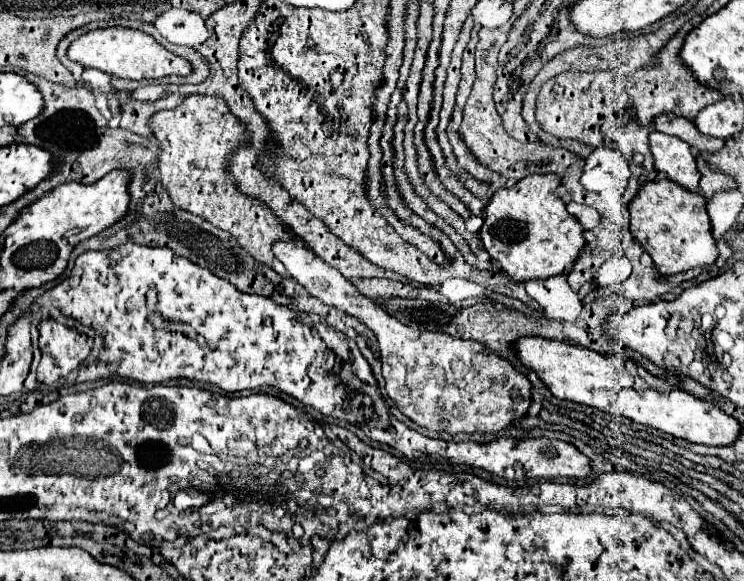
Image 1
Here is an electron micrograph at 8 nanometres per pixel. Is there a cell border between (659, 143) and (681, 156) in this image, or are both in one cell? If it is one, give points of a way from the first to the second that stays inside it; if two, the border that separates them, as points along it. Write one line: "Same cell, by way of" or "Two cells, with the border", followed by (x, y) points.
Same cell, by way of (670, 151)

